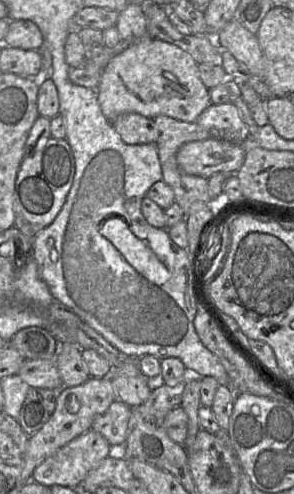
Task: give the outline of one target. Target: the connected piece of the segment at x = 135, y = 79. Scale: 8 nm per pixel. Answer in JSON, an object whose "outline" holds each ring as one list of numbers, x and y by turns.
{"outline":[[145,36,114,56,103,70,96,88,104,116,112,123,124,113,137,113,154,119,165,115,196,122,212,103,209,89,199,76,198,63,180,47]]}

